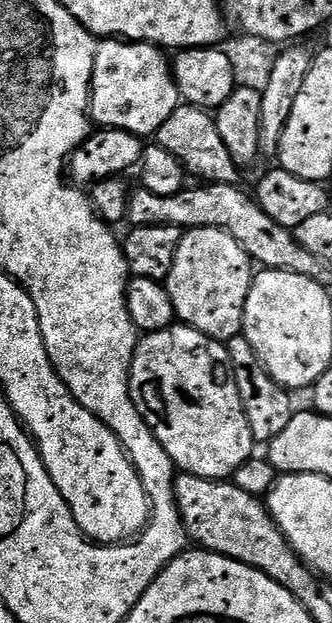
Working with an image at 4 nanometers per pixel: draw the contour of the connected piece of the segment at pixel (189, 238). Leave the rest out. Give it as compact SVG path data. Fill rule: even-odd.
M190 228L179 242L179 250L175 254L175 266L171 266L171 274L164 280L165 288L171 294L171 302L177 311L177 320L182 325L207 334L212 340L228 342L232 336L240 336L245 323L245 303L249 288L253 285L255 275L254 261L227 234L218 228Z

